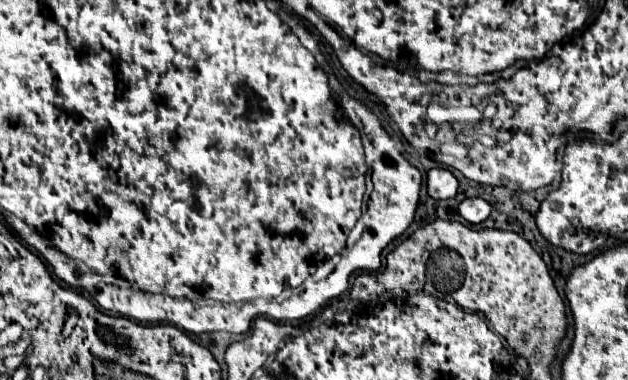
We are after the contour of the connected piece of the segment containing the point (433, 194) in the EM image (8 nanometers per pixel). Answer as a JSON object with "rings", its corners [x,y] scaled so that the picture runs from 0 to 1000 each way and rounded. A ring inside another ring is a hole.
{"rings":[[[710,442],[682,447],[682,516],[691,526],[723,521],[729,500],[729,474]]]}

